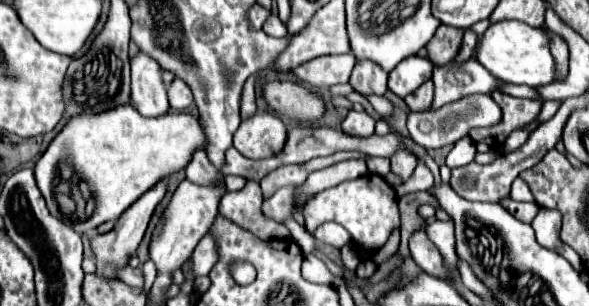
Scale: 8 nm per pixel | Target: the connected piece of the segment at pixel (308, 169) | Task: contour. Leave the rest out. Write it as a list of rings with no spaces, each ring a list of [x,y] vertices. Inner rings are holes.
[[[350,151],[350,153],[334,153],[330,157],[318,157],[318,159],[310,159],[304,167],[296,167],[296,165],[284,165],[284,167],[278,167],[276,171],[268,173],[262,181],[260,181],[260,187],[262,187],[262,193],[264,197],[270,197],[276,189],[288,185],[288,183],[304,183],[306,177],[316,171],[316,169],[322,169],[322,167],[328,167],[332,163],[338,163],[338,161],[344,161],[344,159],[360,159],[360,157],[366,157],[364,153],[358,153],[358,151]]]

